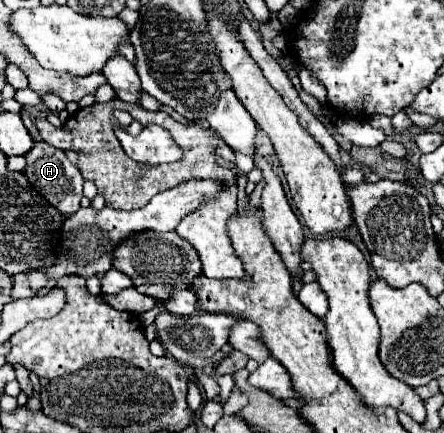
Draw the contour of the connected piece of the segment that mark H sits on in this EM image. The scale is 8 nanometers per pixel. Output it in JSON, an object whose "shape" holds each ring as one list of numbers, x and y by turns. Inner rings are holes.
{"shape":[[35,141,33,149,25,153,25,161,25,177,29,179,33,189,37,189,37,193,41,193,41,197,45,197,61,215,71,215,79,209,79,201,83,197,83,177,61,149,51,147,45,141]]}

